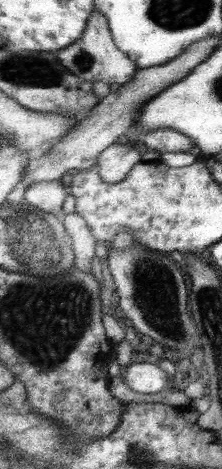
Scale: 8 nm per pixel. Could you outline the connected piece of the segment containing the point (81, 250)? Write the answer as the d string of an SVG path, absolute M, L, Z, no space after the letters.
M75 212L67 215L63 214L62 218L65 227L68 227L69 235L72 235L72 242L76 249L77 269L81 269L85 273L91 273L91 262L95 257L96 241L91 228L85 223L85 219Z

